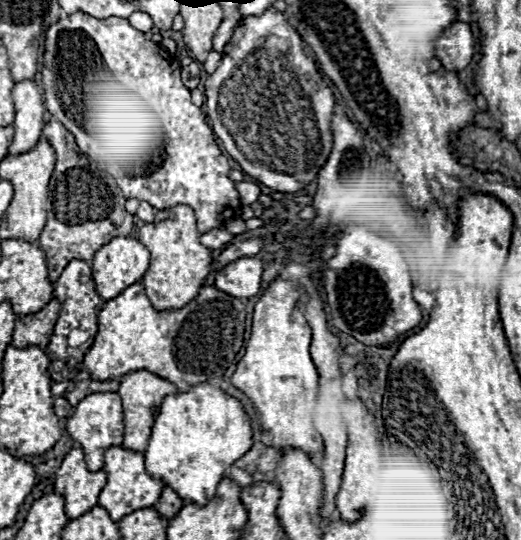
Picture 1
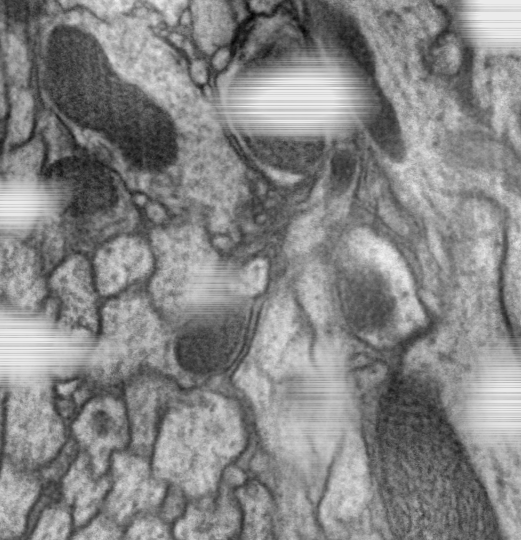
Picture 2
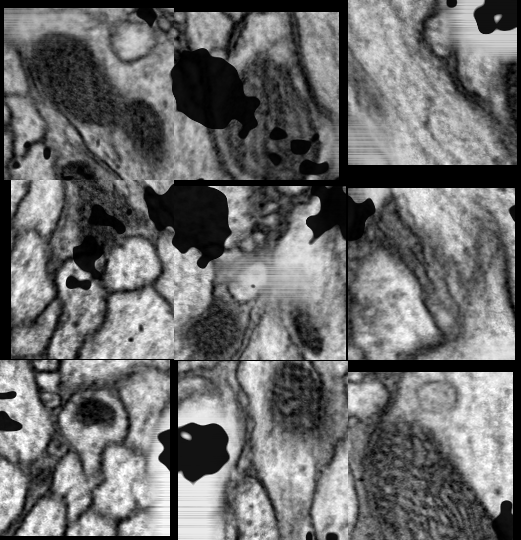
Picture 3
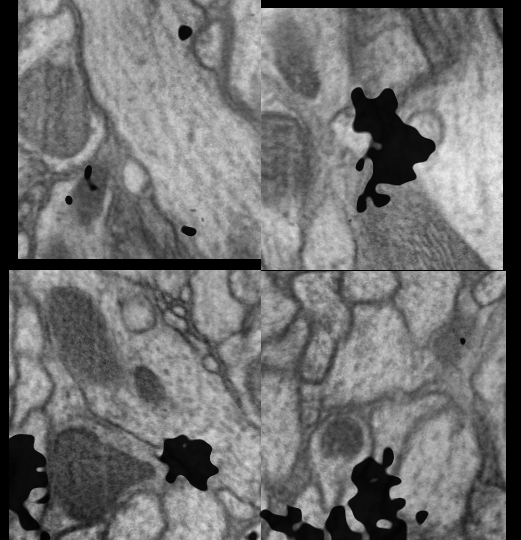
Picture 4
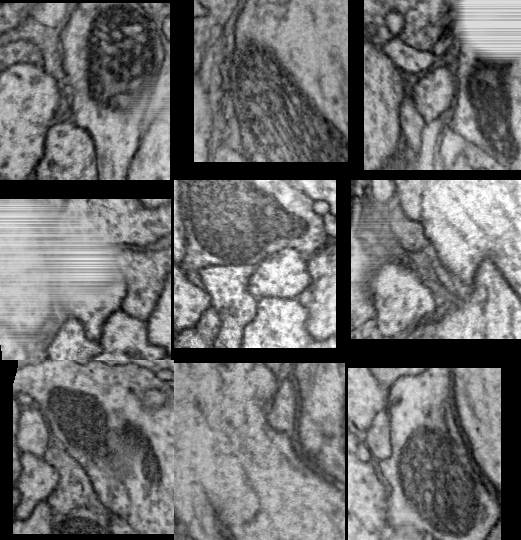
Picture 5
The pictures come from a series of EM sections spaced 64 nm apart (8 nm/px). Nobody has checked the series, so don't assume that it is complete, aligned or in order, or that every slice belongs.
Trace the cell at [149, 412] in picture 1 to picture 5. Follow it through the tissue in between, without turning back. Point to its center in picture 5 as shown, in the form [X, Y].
[143, 271]

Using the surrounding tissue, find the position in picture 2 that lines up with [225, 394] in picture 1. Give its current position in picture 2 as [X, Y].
[226, 391]

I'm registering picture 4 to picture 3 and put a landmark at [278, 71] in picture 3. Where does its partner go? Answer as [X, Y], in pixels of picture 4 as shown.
[61, 69]

